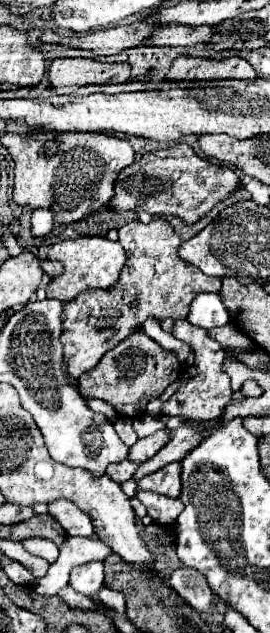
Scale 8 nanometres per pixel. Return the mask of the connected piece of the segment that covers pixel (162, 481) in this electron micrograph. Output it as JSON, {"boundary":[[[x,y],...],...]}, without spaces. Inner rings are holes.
{"boundary":[[[169,463],[167,467],[151,473],[151,475],[145,475],[141,481],[139,481],[139,489],[147,489],[147,491],[155,491],[155,493],[161,493],[161,495],[167,495],[167,497],[179,497],[181,493],[181,467],[179,463]]]}

